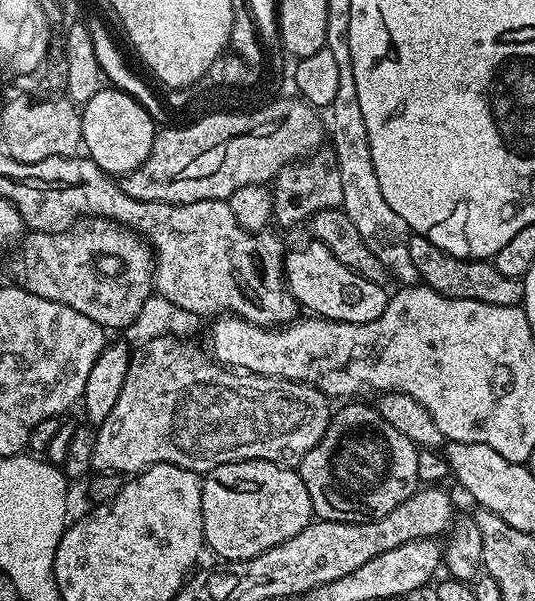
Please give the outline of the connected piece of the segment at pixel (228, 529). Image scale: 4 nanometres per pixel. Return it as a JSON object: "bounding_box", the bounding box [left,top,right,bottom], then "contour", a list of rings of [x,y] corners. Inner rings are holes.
{"bounding_box":[201,459,314,563],"contour":[[[248,459],[242,463],[224,463],[215,469],[204,472],[201,480],[201,512],[203,513],[203,529],[205,530],[205,547],[213,550],[218,555],[218,560],[228,561],[229,563],[238,563],[240,559],[250,559],[291,537],[295,537],[306,525],[314,518],[311,497],[307,493],[307,485],[303,485],[300,474],[294,468],[287,467],[271,461],[262,459]]]}

